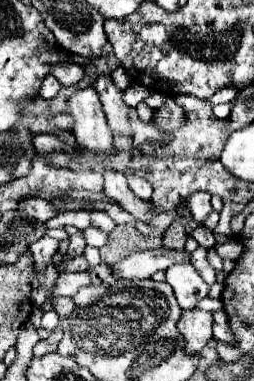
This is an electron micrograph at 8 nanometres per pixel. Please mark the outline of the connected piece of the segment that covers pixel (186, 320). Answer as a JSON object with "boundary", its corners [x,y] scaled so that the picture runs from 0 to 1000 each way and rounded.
{"boundary":[[[744,811],[713,822],[713,837],[697,848],[697,864],[736,895],[736,921],[776,927],[791,921],[831,890],[839,890],[839,822],[791,816],[791,811]]]}

